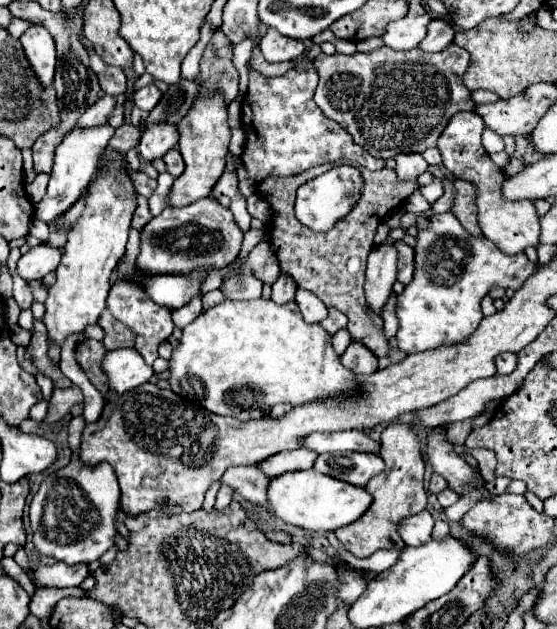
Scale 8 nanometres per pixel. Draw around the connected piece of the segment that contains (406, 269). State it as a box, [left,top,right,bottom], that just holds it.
[398,241,414,283]

